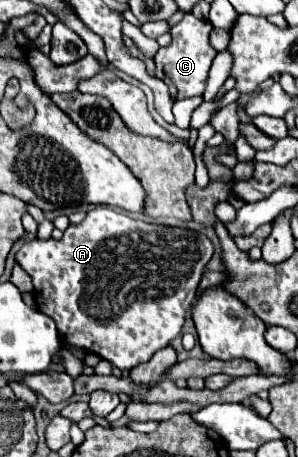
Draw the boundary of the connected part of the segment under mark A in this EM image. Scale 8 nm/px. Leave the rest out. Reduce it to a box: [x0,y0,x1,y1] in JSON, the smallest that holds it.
[17,208,213,370]

